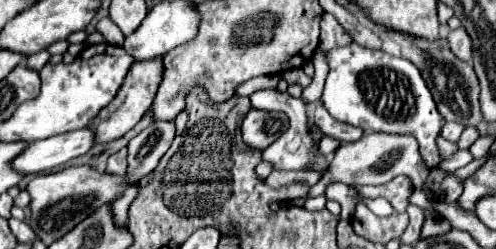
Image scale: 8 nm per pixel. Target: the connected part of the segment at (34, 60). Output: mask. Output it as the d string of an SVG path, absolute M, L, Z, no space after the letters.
M41 50L41 52L37 52L37 54L31 54L29 58L27 58L27 66L31 68L31 70L41 70L45 64L47 64L47 60L49 60L49 52L47 50Z

